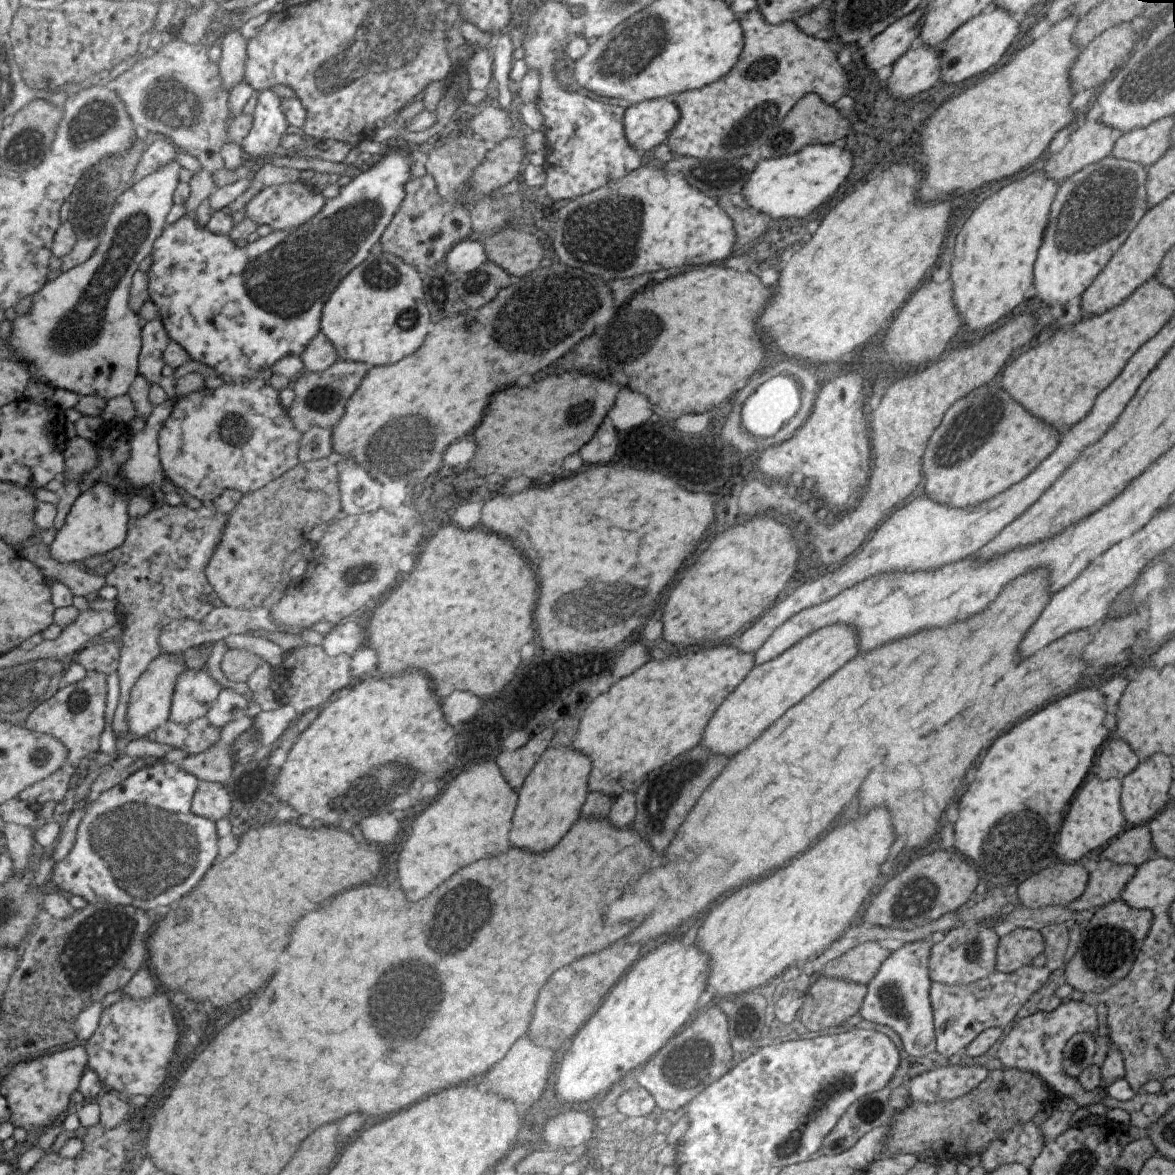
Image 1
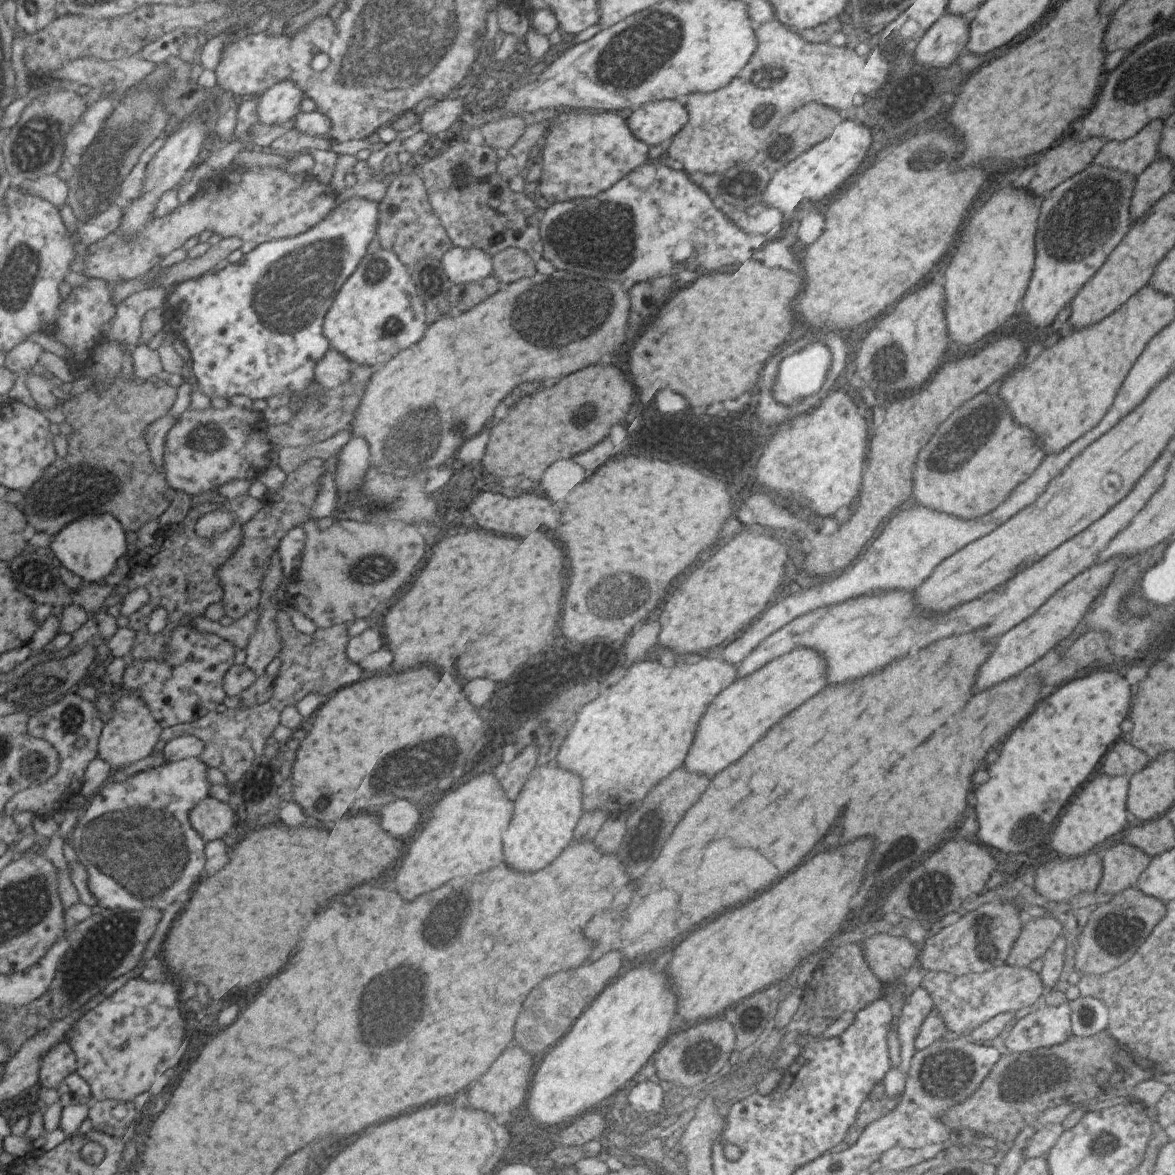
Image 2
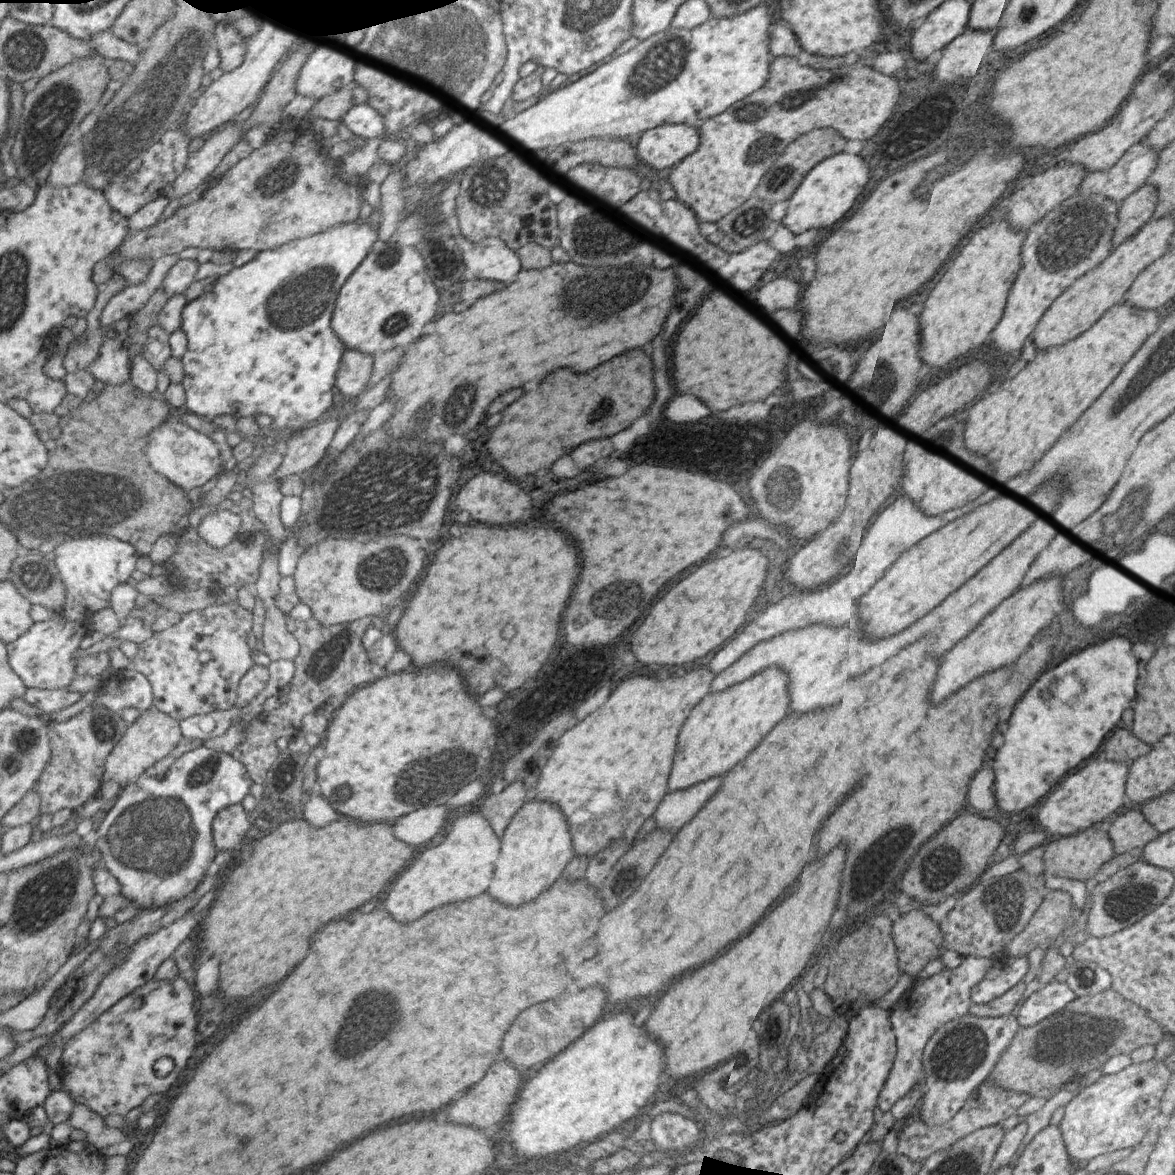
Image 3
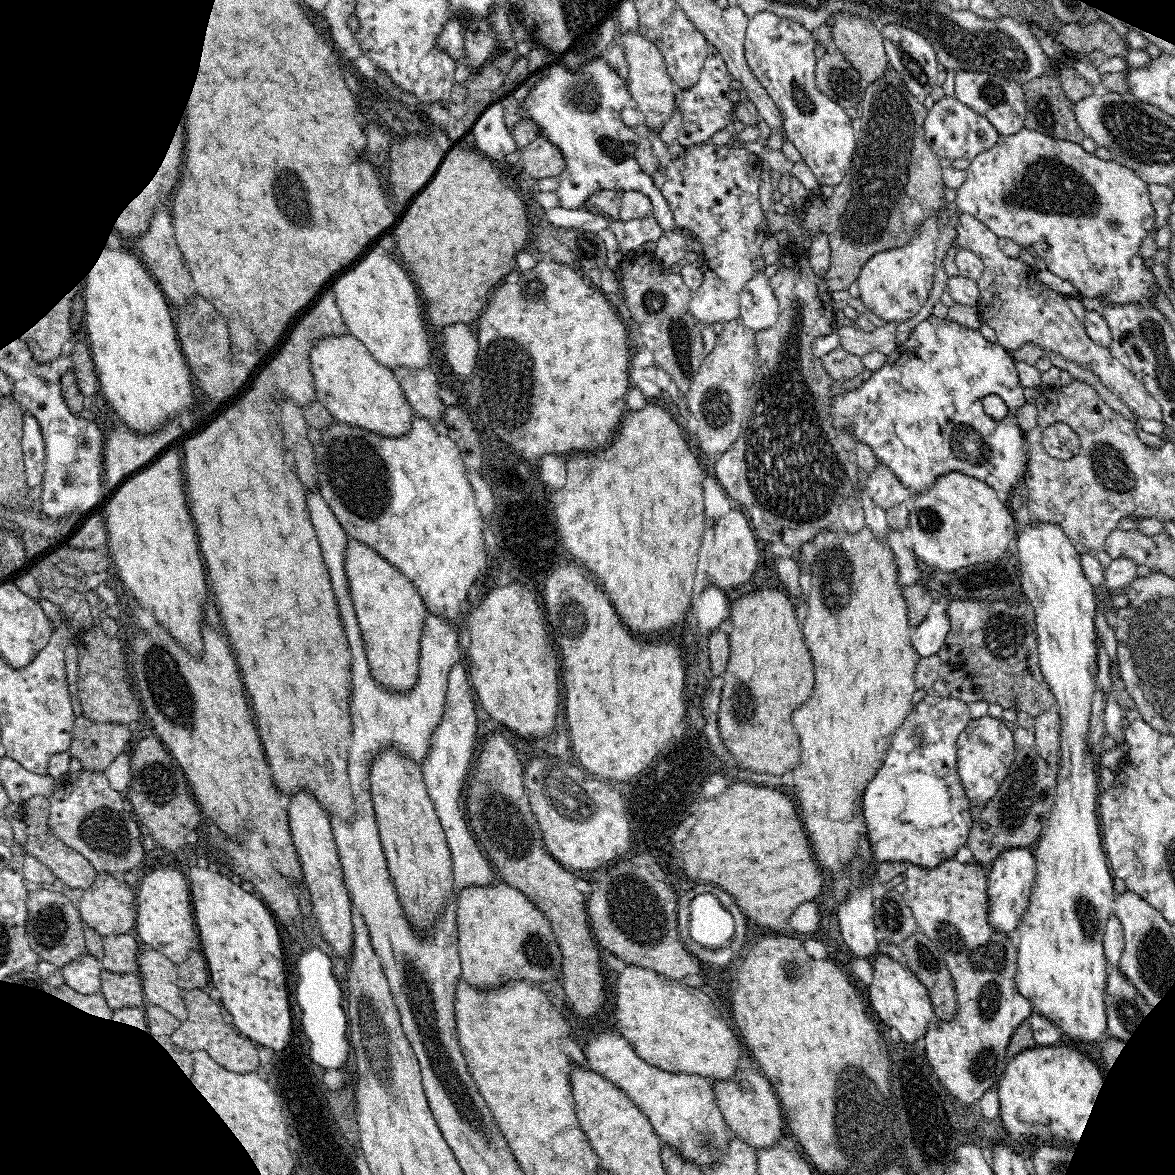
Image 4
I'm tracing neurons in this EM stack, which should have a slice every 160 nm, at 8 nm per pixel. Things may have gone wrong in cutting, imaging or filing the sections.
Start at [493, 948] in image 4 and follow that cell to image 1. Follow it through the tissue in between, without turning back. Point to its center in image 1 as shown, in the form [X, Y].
[985, 443]

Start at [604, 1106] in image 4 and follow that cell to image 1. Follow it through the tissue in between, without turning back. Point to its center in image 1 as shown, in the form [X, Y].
[1164, 225]

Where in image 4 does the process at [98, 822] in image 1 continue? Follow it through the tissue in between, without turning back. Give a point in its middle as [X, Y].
[579, 111]

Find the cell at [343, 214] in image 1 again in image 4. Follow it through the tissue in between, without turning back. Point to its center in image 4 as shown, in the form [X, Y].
[925, 412]

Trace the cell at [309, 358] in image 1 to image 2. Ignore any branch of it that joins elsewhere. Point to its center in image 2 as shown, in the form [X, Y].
[332, 369]

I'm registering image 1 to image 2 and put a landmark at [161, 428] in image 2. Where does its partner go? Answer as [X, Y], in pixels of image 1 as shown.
[167, 420]

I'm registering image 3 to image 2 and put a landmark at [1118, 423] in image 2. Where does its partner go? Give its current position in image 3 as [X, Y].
[1096, 415]

